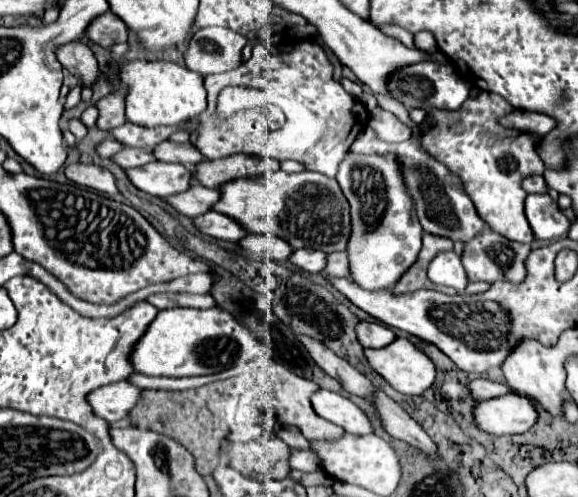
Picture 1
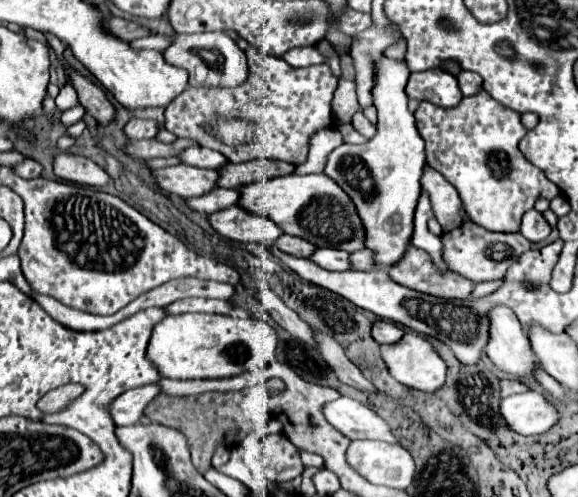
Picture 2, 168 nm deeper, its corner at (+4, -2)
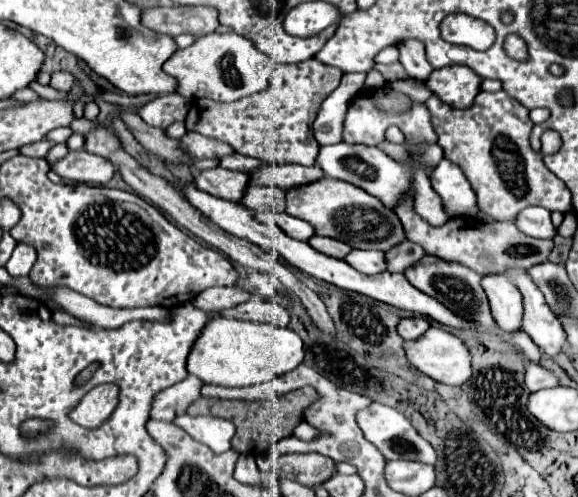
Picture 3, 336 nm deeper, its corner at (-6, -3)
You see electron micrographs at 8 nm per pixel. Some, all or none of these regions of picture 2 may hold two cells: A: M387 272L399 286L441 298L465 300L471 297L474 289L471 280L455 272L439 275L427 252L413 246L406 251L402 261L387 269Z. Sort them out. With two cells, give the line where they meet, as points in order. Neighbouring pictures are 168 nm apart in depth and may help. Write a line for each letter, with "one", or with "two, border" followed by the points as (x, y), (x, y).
A: one

